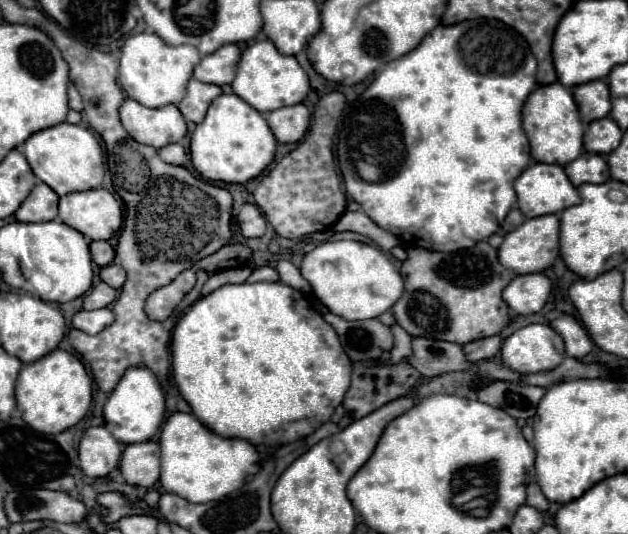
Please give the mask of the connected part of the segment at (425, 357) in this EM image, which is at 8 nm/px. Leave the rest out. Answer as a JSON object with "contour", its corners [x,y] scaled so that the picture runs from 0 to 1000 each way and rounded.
{"contour":[[[656,633],[656,667],[650,667],[646,678],[659,685],[675,708],[752,689],[752,682],[742,678],[732,644],[682,633]]]}

